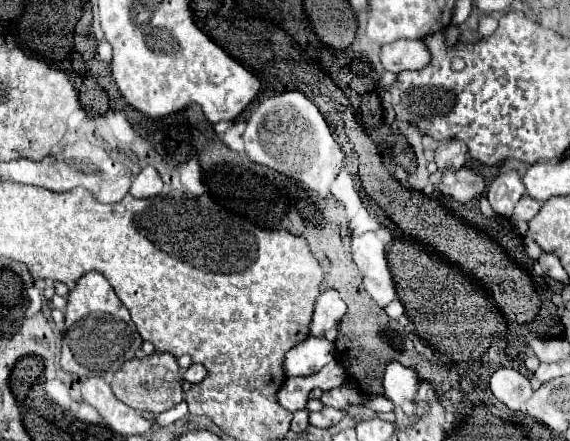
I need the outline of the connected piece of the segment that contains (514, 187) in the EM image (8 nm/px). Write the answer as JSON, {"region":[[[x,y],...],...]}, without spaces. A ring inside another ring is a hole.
{"region":[[[510,169],[510,171],[498,175],[490,183],[486,197],[496,213],[510,217],[510,211],[514,209],[514,205],[520,201],[520,197],[524,193],[526,193],[526,187],[522,183],[522,177],[518,175],[518,171]]]}

